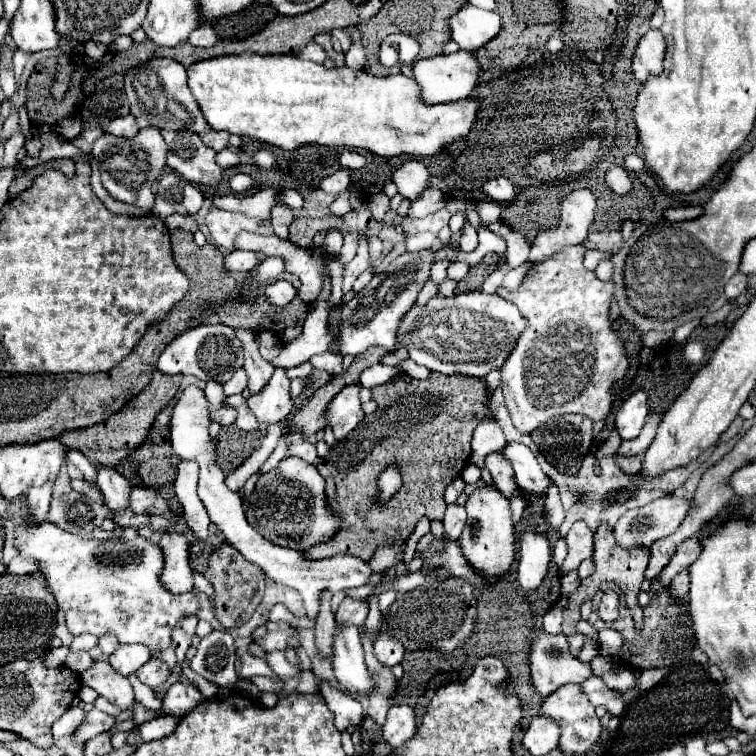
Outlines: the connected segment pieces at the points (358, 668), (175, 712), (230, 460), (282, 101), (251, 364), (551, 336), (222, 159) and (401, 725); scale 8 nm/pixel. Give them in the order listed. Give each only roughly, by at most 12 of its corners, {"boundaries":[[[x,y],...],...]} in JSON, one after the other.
{"boundaries":[[[336,624],[332,670],[340,684],[370,694],[360,628]],[[196,686],[168,688],[158,716],[182,718],[204,696]],[[222,427],[218,464],[224,474],[238,468],[260,446],[264,430]],[[290,54],[200,60],[214,130],[294,150],[434,156],[474,98]],[[236,330],[244,342],[244,370],[252,394],[264,390],[274,366],[258,354],[258,336]],[[566,246],[496,290],[528,320],[500,368],[514,426],[604,420],[628,372],[614,284]],[[224,148],[215,160],[222,168],[238,164],[238,154]],[[410,706],[388,710],[382,736],[398,748],[416,730]]]}

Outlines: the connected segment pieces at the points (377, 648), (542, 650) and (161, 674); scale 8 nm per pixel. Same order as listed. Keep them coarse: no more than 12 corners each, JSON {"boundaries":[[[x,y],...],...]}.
{"boundaries":[[[382,630],[374,656],[386,668],[402,662],[404,646]],[[538,632],[530,652],[542,698],[592,676],[570,654],[564,634]],[[152,658],[136,672],[152,690],[168,680],[164,660]]]}

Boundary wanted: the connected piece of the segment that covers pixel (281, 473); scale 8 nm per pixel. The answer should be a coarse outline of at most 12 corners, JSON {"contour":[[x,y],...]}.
{"contour":[[298,456],[258,478],[248,524],[292,548],[342,526],[324,478]]}

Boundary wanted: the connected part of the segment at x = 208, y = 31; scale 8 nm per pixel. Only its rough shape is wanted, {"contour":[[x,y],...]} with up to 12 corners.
{"contour":[[212,28],[194,30],[192,46],[210,48],[218,42]]}

